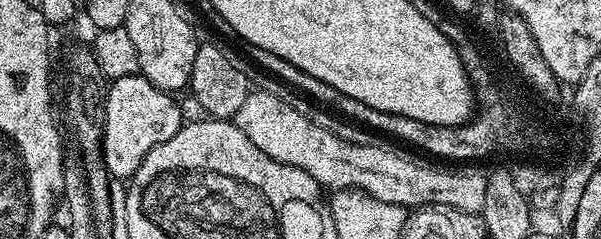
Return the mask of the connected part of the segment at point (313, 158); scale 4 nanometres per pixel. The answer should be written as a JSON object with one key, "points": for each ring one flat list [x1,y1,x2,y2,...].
{"points":[[251,91,244,99,240,110,236,111,232,123,240,130,244,130,246,137,268,158,281,164,296,166,308,174,317,184,326,190,357,190,375,196,380,202,392,202,403,206,441,206,443,209,481,213,486,190,486,176,478,172,453,172,453,167,429,168,426,164,417,164,406,156,397,156,378,144,353,144,350,140,341,140,334,132,329,132,322,124,309,120,298,108,293,108,286,100,281,100,274,92]]}

